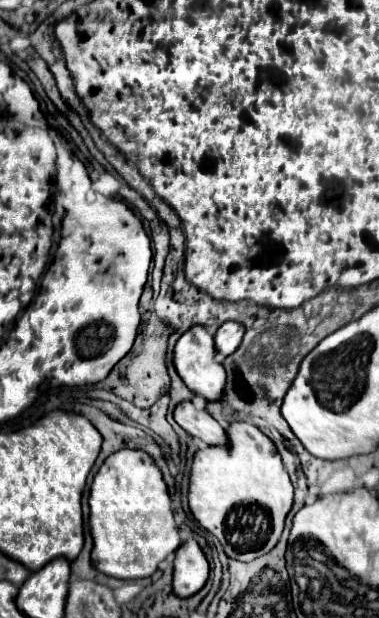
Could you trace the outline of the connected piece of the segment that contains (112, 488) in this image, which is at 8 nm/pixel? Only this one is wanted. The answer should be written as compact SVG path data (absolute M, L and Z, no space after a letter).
M146 451L112 453L96 473L90 489L90 531L94 539L92 565L116 579L150 577L158 563L180 547L172 499L160 467Z

